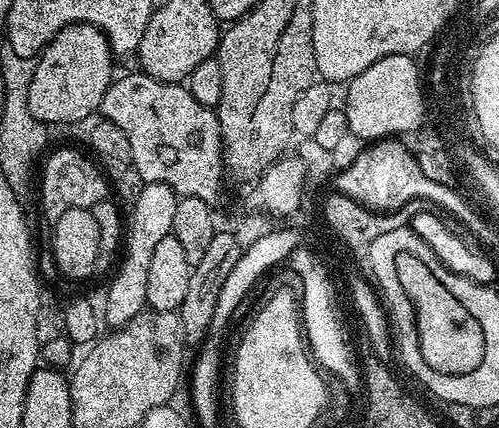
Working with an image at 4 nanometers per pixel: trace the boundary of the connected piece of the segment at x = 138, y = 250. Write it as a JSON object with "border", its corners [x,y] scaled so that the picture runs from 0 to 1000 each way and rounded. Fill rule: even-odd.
{"border":[[[293,425],[281,439],[285,444],[267,472],[267,493],[255,500],[255,535],[246,547],[246,591],[232,624],[234,643],[220,654],[218,680],[210,687],[206,752],[218,766],[253,762],[295,722],[295,633],[303,626],[303,596],[311,591],[319,561],[347,542],[355,451],[331,425]]]}

